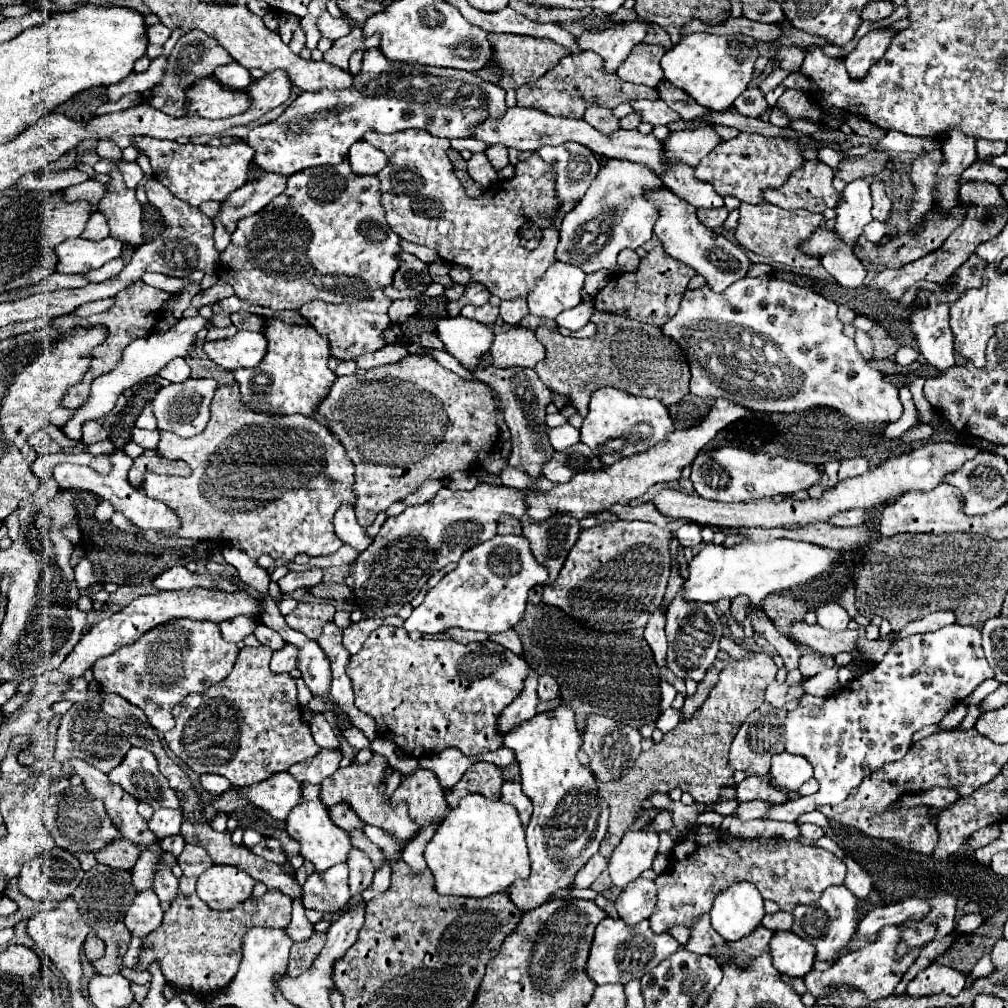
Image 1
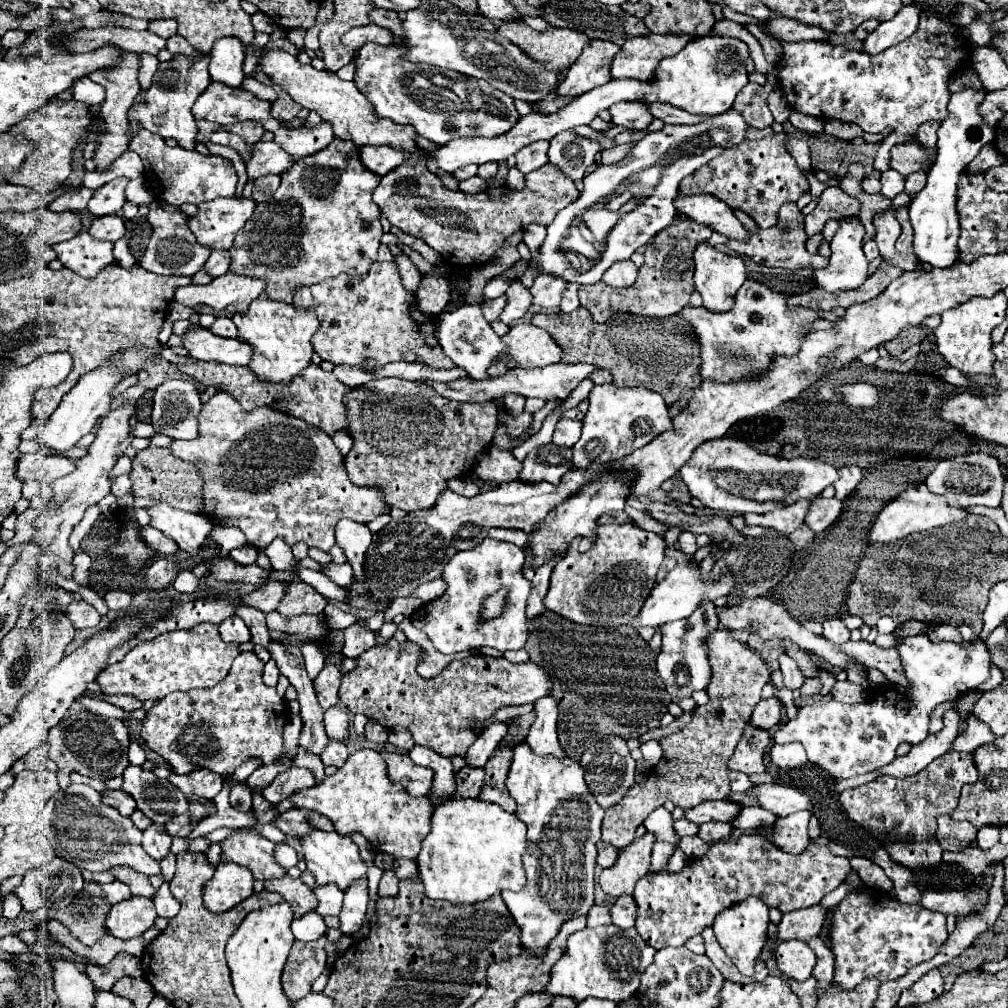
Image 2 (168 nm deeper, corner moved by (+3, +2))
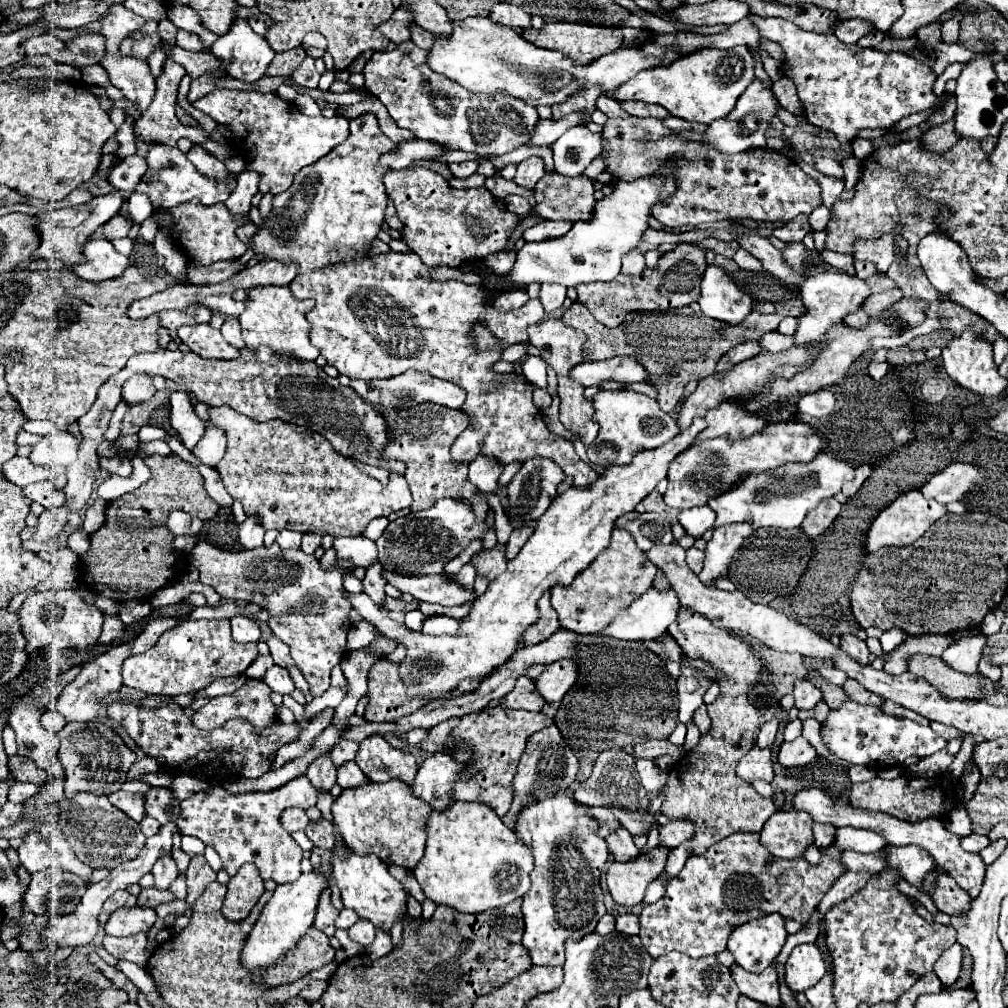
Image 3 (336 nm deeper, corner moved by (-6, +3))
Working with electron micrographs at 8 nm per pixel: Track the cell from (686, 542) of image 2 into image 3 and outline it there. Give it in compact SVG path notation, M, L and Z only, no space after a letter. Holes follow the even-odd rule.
M691 547L691 549L687 551L687 563L693 567L695 573L699 573L699 571L703 569L703 559L705 559L705 553L703 553L701 549Z

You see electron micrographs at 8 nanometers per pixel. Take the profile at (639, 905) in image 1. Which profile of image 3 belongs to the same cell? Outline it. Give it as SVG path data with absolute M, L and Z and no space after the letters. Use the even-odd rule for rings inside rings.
M623 913L617 917L617 931L625 935L637 935L639 933L639 917L635 913Z

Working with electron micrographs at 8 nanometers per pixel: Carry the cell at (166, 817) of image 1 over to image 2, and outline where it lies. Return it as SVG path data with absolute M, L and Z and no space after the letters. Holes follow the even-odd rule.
M152 824L150 828L144 830L144 840L142 840L142 846L146 850L146 854L154 860L162 860L170 854L170 844L172 844L172 838L168 836L168 832L164 830L164 826L160 824Z

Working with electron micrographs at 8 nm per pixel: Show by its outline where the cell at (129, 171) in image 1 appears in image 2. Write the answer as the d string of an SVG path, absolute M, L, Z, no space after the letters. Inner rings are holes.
M116 178L104 184L100 190L94 192L92 200L88 202L88 212L98 218L106 214L116 214L118 210L122 210L126 184L128 184L128 178Z

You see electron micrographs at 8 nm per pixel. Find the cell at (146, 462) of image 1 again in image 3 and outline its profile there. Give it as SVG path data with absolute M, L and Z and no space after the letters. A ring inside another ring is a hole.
M149 455L145 463L151 469L151 479L139 489L121 495L107 503L105 523L91 535L91 549L83 563L83 581L95 591L115 601L147 599L173 577L173 563L179 553L171 547L173 535L165 527L169 511L183 509L199 519L211 519L219 505L207 495L205 479L199 469L183 461L179 455ZM99 585L107 589L97 589Z

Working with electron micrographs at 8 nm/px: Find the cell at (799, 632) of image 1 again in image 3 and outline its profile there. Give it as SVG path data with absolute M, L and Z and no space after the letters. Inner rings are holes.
M921 653L911 655L907 659L907 667L917 677L925 677L943 697L949 697L949 699L981 699L991 695L993 691L1007 693L1007 689L999 687L997 683L989 679L979 681L979 677L983 675L965 677L963 673L955 671L939 657L929 657Z

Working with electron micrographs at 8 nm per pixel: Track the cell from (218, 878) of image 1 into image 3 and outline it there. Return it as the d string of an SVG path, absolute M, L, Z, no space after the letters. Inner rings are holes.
M243 865L227 883L227 895L221 907L223 917L229 921L245 919L263 891L263 879L257 873L255 865Z

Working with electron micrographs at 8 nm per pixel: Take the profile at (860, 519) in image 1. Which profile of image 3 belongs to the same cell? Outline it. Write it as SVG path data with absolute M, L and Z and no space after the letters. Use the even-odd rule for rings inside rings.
M835 497L823 499L815 509L811 509L803 521L803 531L809 537L817 537L821 535L825 529L829 529L829 525L835 521L835 517L841 511L841 503Z

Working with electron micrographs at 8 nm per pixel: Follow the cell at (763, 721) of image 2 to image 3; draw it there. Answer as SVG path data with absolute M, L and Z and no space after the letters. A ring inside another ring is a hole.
M773 717L771 721L765 721L759 729L759 735L757 735L757 745L759 747L771 747L773 741L775 741L775 735L777 735L777 729L779 729L779 719Z

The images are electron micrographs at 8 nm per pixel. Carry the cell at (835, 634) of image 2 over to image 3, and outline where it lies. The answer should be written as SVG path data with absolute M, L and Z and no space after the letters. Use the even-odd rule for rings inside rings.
M845 633L845 635L841 635L839 643L851 657L857 657L859 661L869 661L869 649L867 649L865 641L861 641L859 637Z

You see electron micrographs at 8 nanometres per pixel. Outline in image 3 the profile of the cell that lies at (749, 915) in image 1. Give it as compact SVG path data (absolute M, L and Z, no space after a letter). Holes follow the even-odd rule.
M777 913L763 915L755 921L739 925L727 943L727 949L733 953L735 961L751 973L761 973L767 969L787 939L783 917Z

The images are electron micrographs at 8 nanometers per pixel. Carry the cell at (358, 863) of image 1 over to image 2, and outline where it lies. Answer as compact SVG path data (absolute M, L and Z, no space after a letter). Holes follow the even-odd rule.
M358 880L344 894L344 906L340 912L342 936L344 934L348 934L348 938L356 936L356 932L364 926L366 908L368 908L368 882Z

